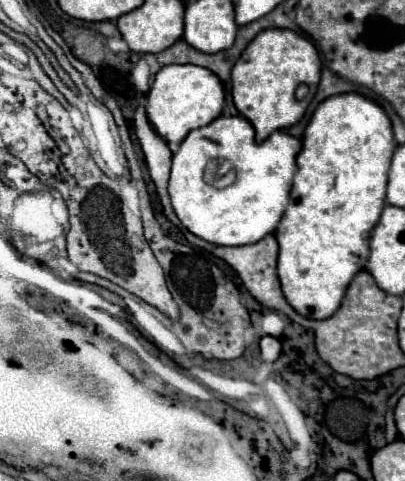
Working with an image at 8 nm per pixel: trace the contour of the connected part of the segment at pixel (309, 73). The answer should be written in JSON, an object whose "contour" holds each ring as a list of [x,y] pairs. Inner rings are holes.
{"contour":[[[264,29],[252,39],[232,69],[232,97],[240,115],[252,123],[256,141],[264,141],[274,131],[288,129],[302,119],[316,95],[320,67],[322,63],[316,47],[290,29]],[[302,83],[310,87],[310,93],[306,99],[296,101],[294,91]]]}

